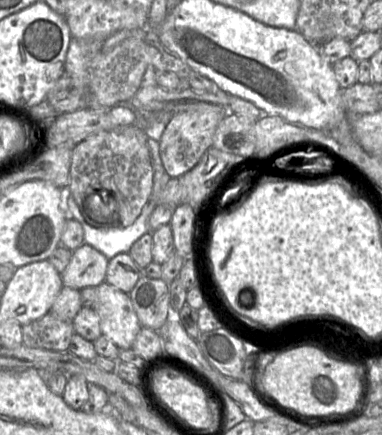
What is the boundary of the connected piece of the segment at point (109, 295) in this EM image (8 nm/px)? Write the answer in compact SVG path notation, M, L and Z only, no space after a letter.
M104 281L96 287L93 309L99 316L102 335L119 349L131 349L142 326L129 295Z

